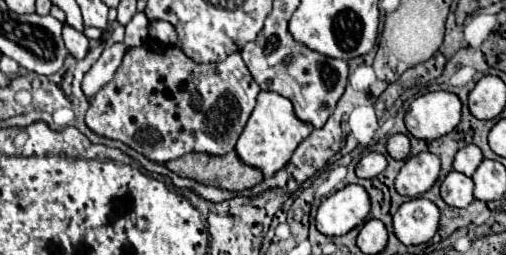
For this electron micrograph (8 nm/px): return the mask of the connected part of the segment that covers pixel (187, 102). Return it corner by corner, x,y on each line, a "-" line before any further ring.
149,38
141,46
129,48
125,52
123,64
115,72
113,80
103,86
103,90
99,90
99,94
95,94
95,98
91,100
85,122
93,132
121,140
153,162
169,162
187,152
207,152
223,156
235,148
237,138
255,108
255,98
259,92
261,88
251,78
251,72
247,70
239,52
217,64
197,64
195,60
185,56
181,48
161,48
159,42

